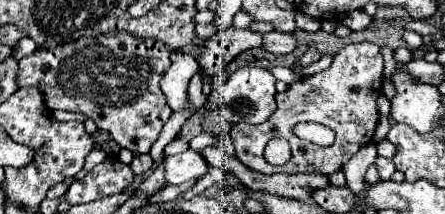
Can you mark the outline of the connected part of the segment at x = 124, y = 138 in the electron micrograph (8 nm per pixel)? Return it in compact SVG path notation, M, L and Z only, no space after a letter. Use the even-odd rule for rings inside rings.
M107 32L53 50L37 48L35 54L19 60L17 86L43 86L43 98L51 102L51 110L85 114L95 120L97 128L107 130L119 146L133 154L147 154L173 114L159 88L169 66L169 50L159 40L135 40L127 32Z

